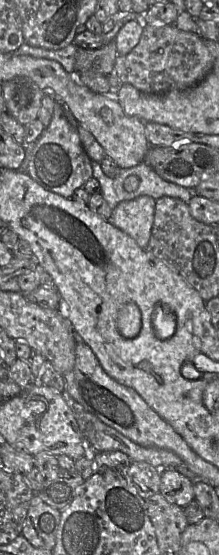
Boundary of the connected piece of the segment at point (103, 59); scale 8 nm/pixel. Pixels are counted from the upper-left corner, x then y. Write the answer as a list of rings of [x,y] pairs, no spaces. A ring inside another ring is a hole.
[[[115,40],[110,41],[99,49],[77,48],[74,72],[94,72],[108,76],[114,69],[117,56]]]

